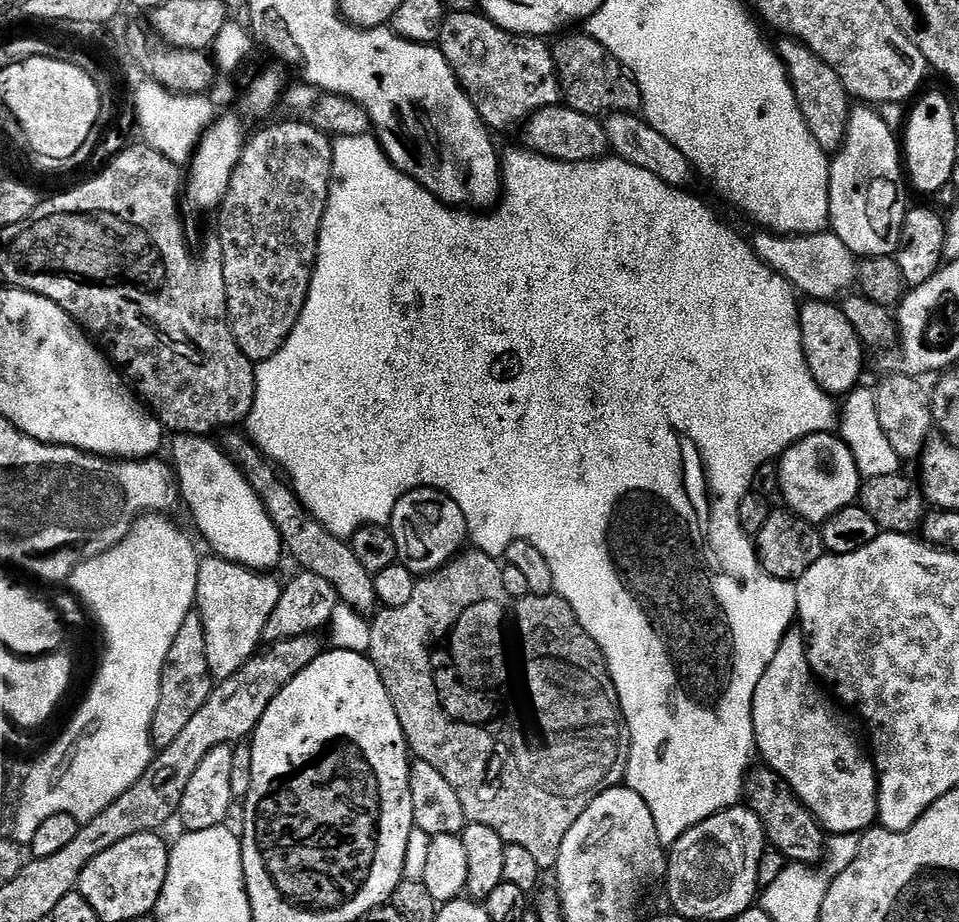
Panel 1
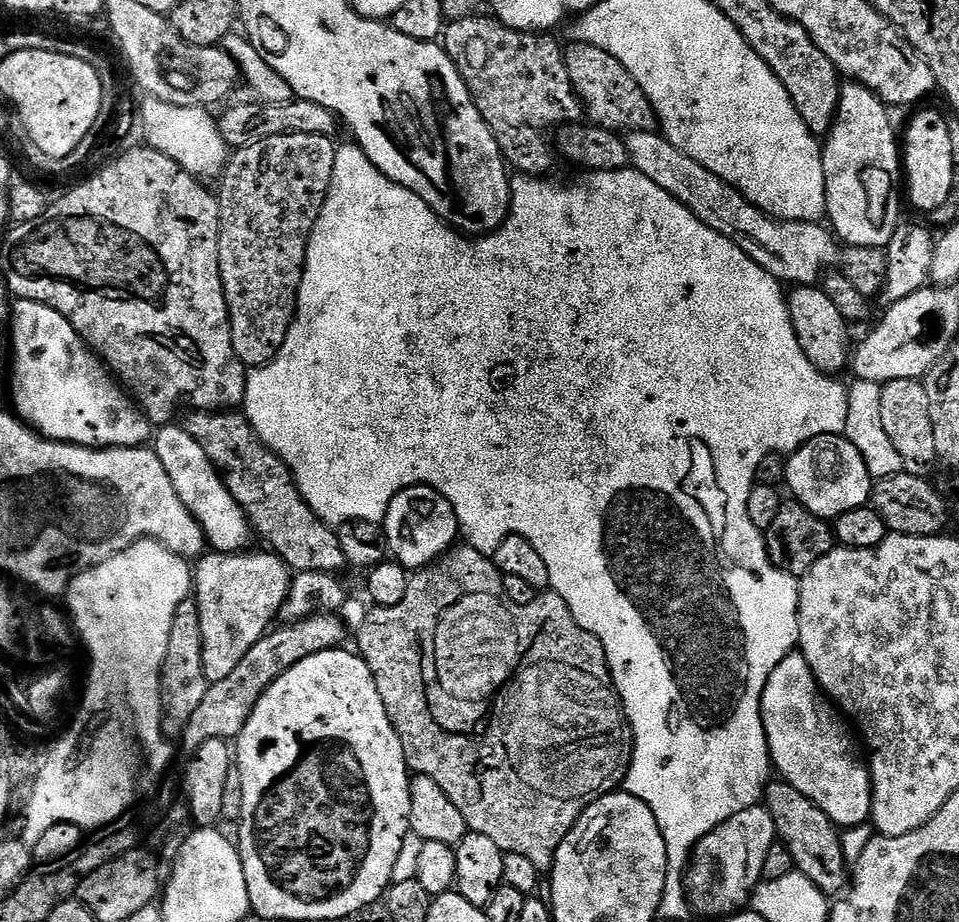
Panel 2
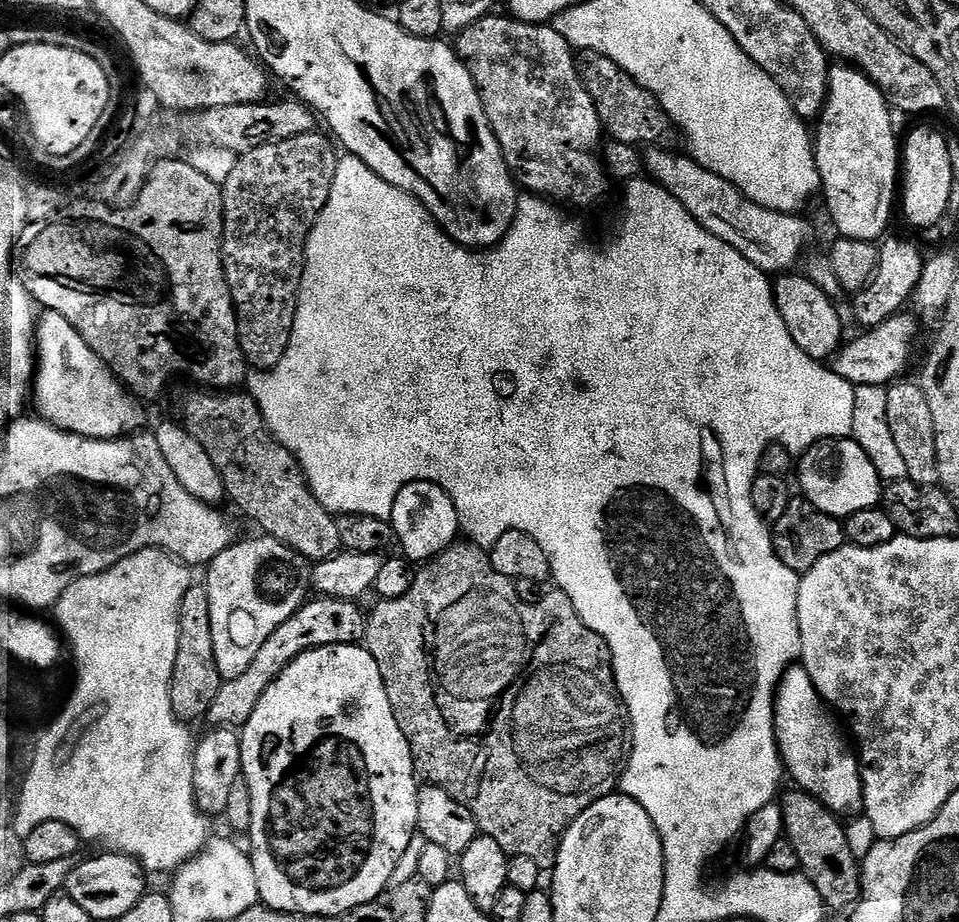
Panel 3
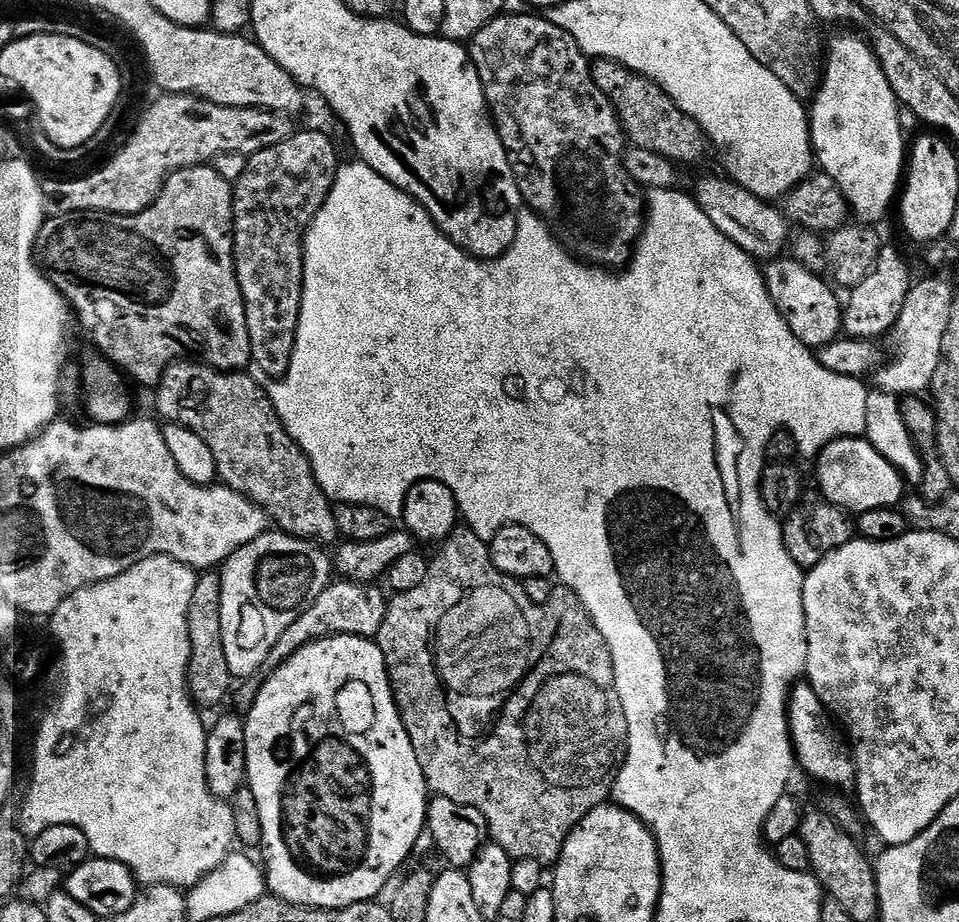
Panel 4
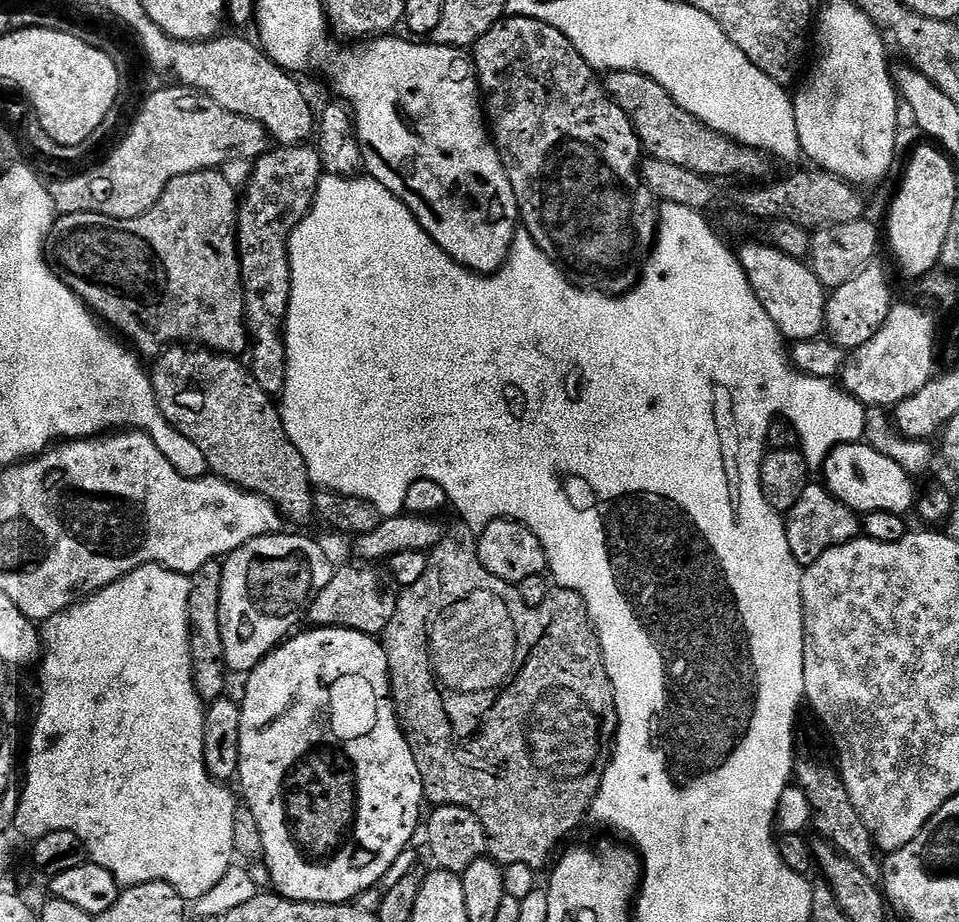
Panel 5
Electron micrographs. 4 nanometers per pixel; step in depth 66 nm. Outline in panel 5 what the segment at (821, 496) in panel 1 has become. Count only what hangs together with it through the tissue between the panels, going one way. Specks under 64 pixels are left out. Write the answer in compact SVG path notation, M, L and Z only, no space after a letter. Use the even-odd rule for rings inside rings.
M867 442L843 444L828 455L822 469L822 483L846 506L858 514L865 512L899 512L907 513L916 504L916 490L913 477L886 454L879 453Z

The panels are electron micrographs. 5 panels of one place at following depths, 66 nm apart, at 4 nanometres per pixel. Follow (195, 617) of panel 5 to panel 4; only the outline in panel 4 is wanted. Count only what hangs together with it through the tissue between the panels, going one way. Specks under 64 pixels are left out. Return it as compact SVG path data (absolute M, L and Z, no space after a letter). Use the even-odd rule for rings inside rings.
M208 570L197 575L194 594L188 603L188 694L193 704L201 709L212 708L224 700L228 687L234 684L230 670L225 666L220 642L220 578L215 571Z

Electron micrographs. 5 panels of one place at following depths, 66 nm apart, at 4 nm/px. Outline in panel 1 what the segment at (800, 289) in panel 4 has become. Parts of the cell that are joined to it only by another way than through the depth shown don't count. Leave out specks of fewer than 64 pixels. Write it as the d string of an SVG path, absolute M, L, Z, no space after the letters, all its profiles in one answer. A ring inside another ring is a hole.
M814 299L807 303L800 310L800 329L808 369L823 392L833 398L844 398L861 383L866 345L861 342L854 326L850 326L839 303Z

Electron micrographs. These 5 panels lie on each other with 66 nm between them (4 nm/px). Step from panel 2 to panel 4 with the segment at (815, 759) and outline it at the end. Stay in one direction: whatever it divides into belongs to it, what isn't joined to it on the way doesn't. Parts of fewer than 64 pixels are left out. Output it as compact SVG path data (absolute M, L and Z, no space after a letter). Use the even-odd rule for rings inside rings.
M800 682L793 687L788 697L787 724L790 733L792 747L794 749L794 760L800 768L812 780L820 784L829 784L829 789L844 790L853 783L855 772L852 759L847 747L842 743L841 737L828 729L829 717L826 715L822 702L811 686L806 682Z

